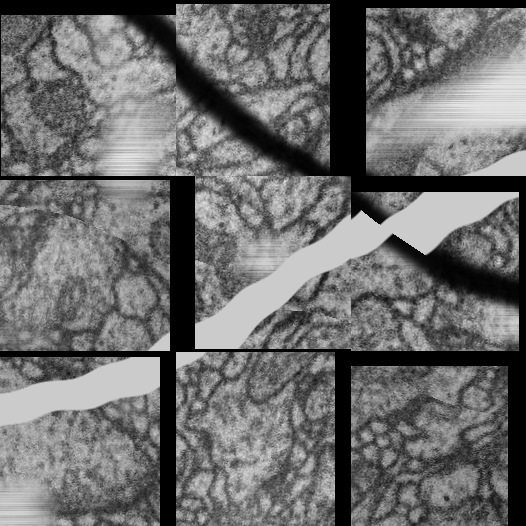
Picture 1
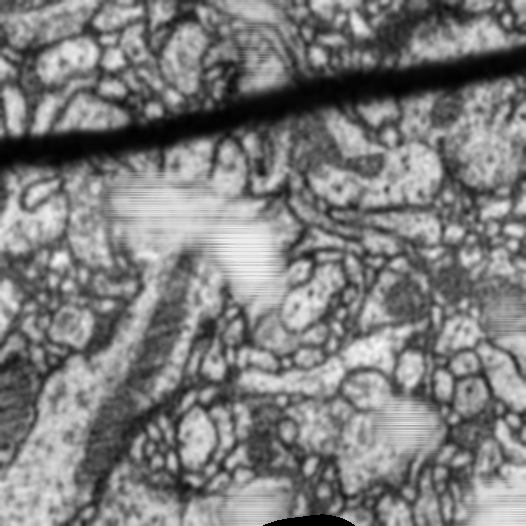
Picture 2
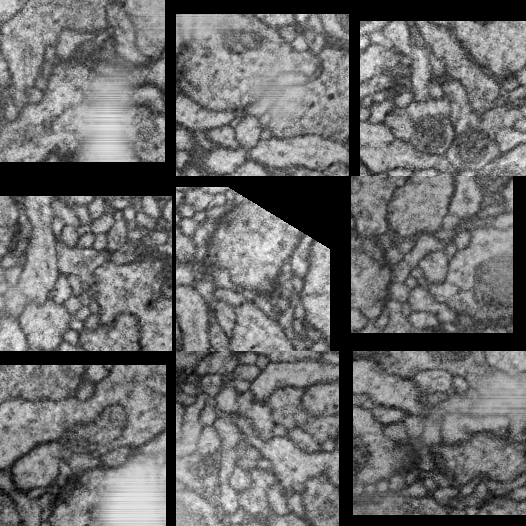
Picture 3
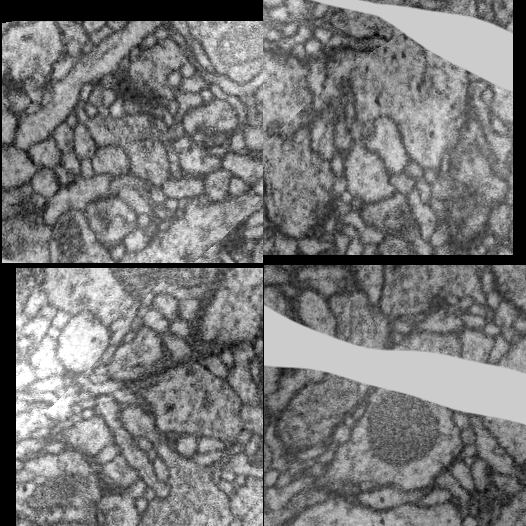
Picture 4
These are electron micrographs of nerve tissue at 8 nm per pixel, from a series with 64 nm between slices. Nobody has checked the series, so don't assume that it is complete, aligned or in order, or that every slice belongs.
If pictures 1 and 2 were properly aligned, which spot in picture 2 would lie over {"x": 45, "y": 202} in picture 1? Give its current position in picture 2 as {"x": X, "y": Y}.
{"x": 488, "y": 186}

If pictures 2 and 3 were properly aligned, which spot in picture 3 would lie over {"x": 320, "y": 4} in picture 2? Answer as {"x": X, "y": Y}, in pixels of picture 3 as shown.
{"x": 238, "y": 338}

